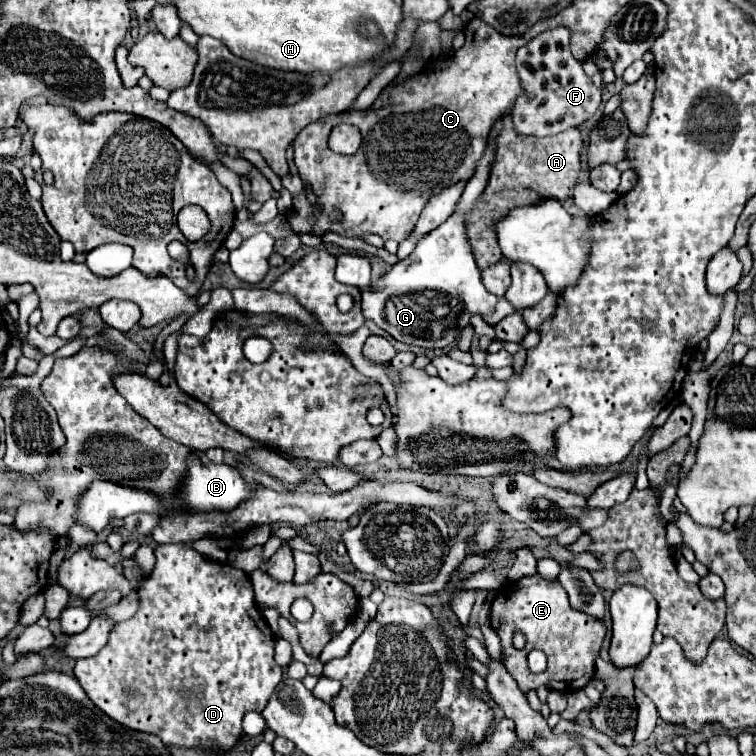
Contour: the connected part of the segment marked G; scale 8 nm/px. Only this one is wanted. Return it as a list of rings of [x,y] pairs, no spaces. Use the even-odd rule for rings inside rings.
[[[489,150],[477,168],[477,174],[467,182],[451,218],[421,238],[415,252],[397,262],[375,286],[363,290],[363,316],[387,330],[395,340],[427,350],[443,350],[457,340],[457,334],[475,314],[481,318],[491,318],[495,314],[499,298],[485,290],[467,236],[467,214],[485,190],[487,178]]]

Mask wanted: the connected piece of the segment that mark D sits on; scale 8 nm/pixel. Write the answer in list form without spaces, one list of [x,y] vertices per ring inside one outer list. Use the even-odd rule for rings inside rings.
[[[183,542],[181,544],[169,544],[169,546],[157,544],[155,546],[155,556],[157,556],[157,564],[155,564],[153,572],[140,582],[137,614],[133,618],[113,626],[113,630],[109,634],[109,642],[101,648],[99,654],[95,654],[91,658],[81,658],[81,660],[75,662],[75,678],[79,680],[81,688],[89,696],[89,700],[99,710],[103,710],[109,718],[113,718],[115,722],[121,722],[123,726],[127,726],[131,730],[153,732],[165,744],[173,744],[173,746],[181,746],[181,748],[217,748],[221,752],[227,752],[227,750],[231,750],[235,746],[235,742],[243,734],[241,720],[243,720],[245,712],[251,712],[251,710],[261,712],[265,708],[265,702],[269,700],[269,694],[281,682],[283,670],[273,660],[275,636],[269,630],[269,624],[267,624],[267,636],[265,636],[265,618],[261,616],[261,610],[255,606],[253,590],[249,586],[249,576],[243,570],[233,568],[229,564],[211,562],[207,556],[201,556],[197,550],[193,550],[191,544],[183,544]],[[147,618],[153,620],[153,630],[147,626]]]

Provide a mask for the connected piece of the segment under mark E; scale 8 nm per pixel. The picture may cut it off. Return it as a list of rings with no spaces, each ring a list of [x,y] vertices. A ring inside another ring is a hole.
[[[535,574],[517,582],[509,580],[501,588],[503,590],[497,592],[497,600],[493,600],[491,604],[491,624],[505,646],[505,666],[509,674],[517,680],[519,688],[527,694],[537,686],[547,686],[559,692],[573,692],[587,686],[595,674],[595,660],[605,638],[605,624],[573,610],[569,606],[565,588],[557,580],[549,582]],[[515,632],[521,632],[527,638],[525,648],[521,650],[513,646]],[[533,648],[543,650],[547,654],[547,670],[541,674],[533,674],[527,666],[527,654]]]

